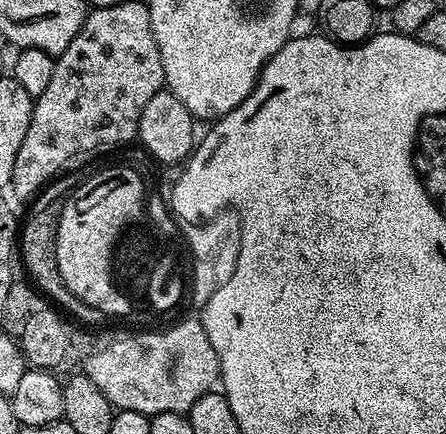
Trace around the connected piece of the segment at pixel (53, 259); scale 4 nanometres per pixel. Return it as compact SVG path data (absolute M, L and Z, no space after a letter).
M53 180L41 189L35 198L31 199L28 215L22 218L18 226L18 262L24 265L29 274L31 285L35 286L49 302L55 304L69 319L75 320L81 327L100 326L106 322L106 315L98 312L98 308L90 308L78 296L66 288L62 276L58 272L58 256L56 241L58 240L58 224L62 216L62 208L66 197L66 189L59 180Z

